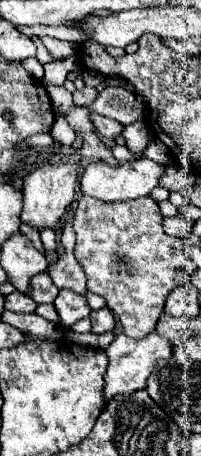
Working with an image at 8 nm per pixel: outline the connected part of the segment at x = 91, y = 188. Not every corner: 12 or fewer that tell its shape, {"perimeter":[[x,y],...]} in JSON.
{"perimeter":[[88,164],[80,190],[104,202],[148,196],[166,166]]}

